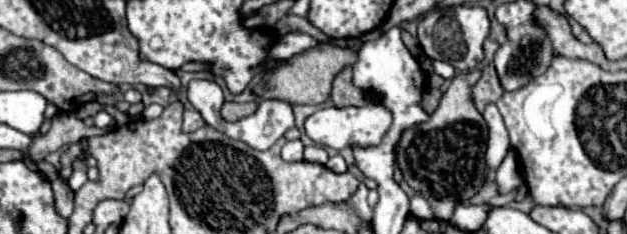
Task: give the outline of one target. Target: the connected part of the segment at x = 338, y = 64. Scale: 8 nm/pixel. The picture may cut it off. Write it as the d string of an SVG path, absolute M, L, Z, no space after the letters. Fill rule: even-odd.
M320 43L318 47L304 51L300 55L290 57L284 65L276 67L274 71L264 73L260 85L254 87L254 93L262 99L280 99L286 103L300 103L300 105L320 105L330 99L332 95L332 81L334 77L344 71L344 67L354 65L358 59L358 51L350 47L338 47L330 43Z

